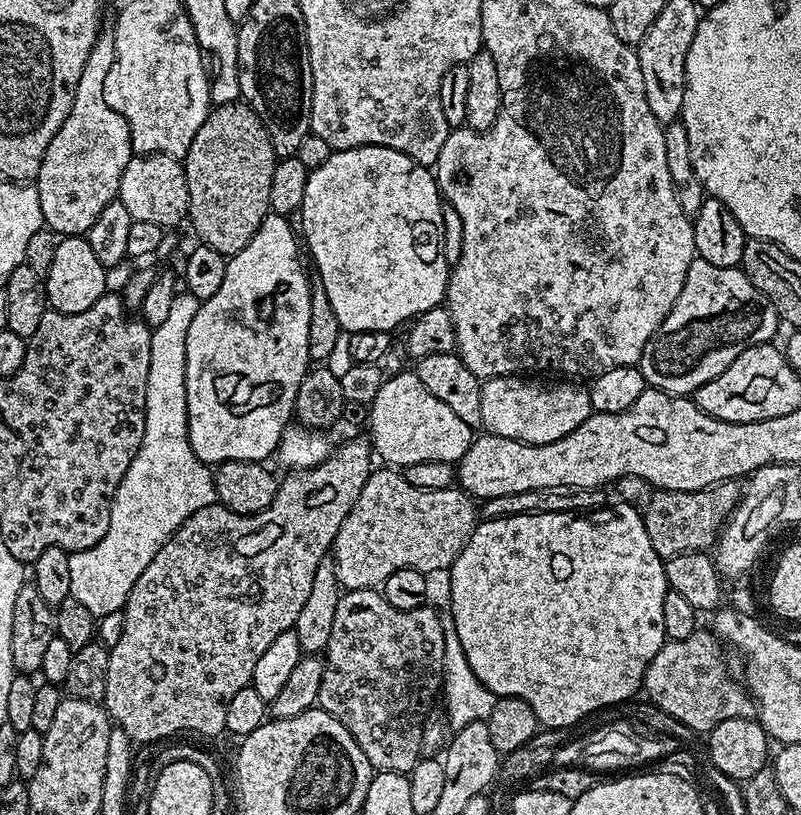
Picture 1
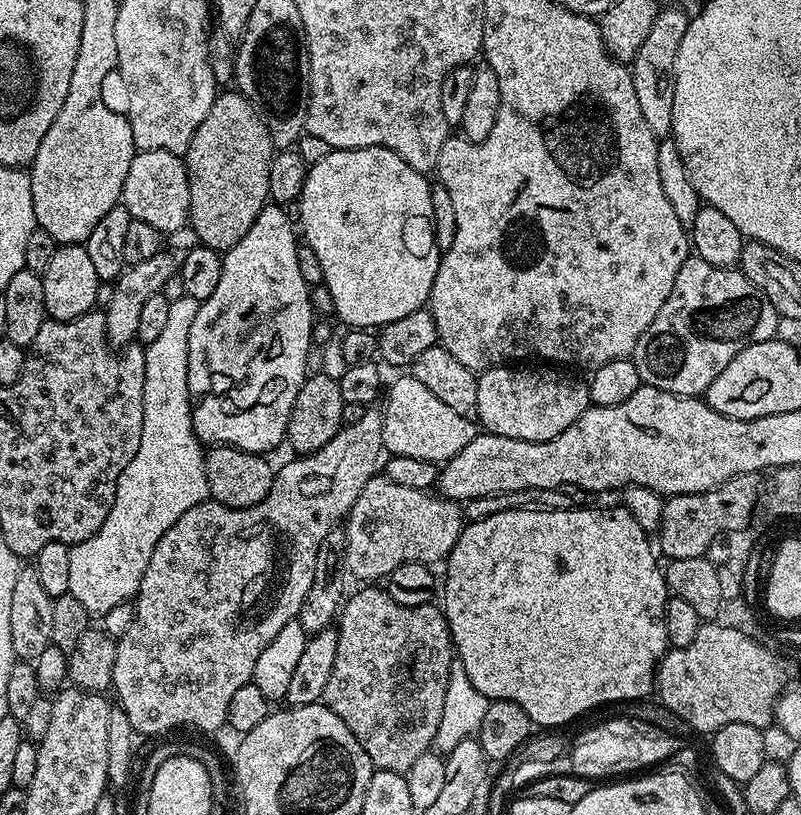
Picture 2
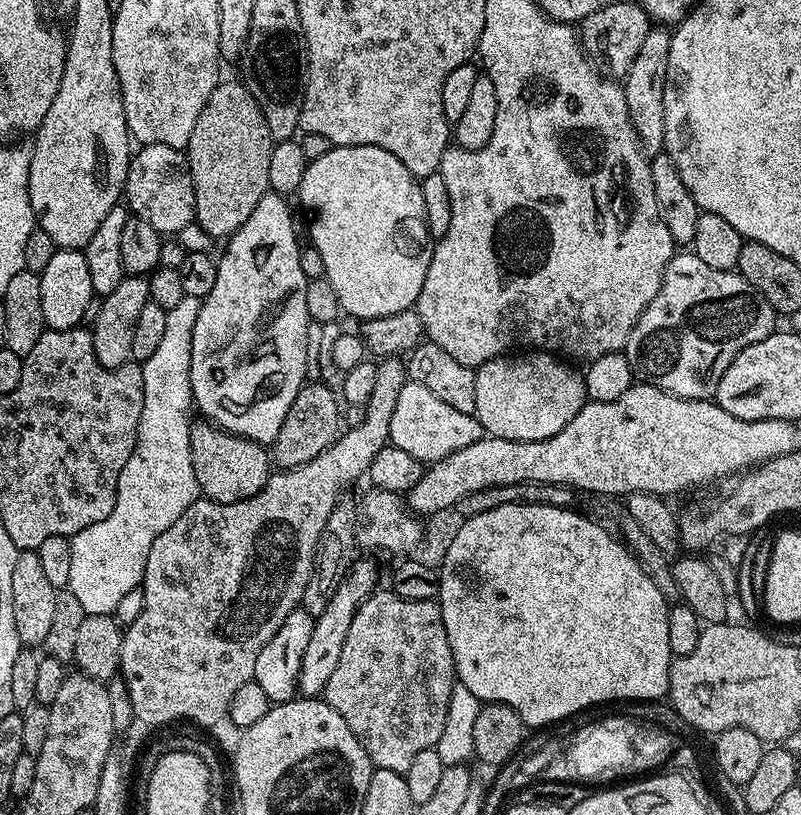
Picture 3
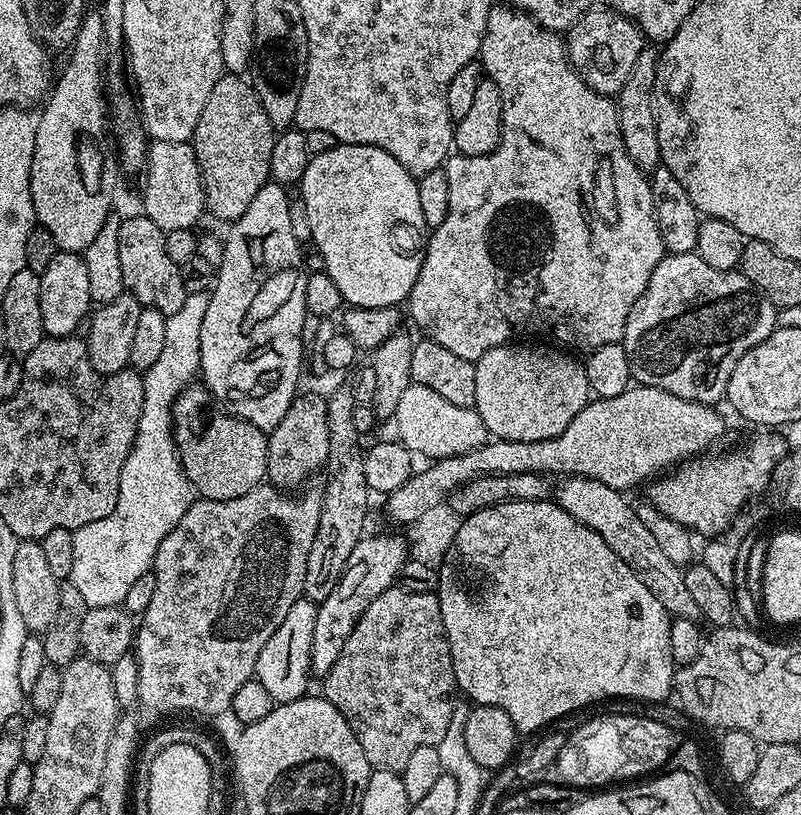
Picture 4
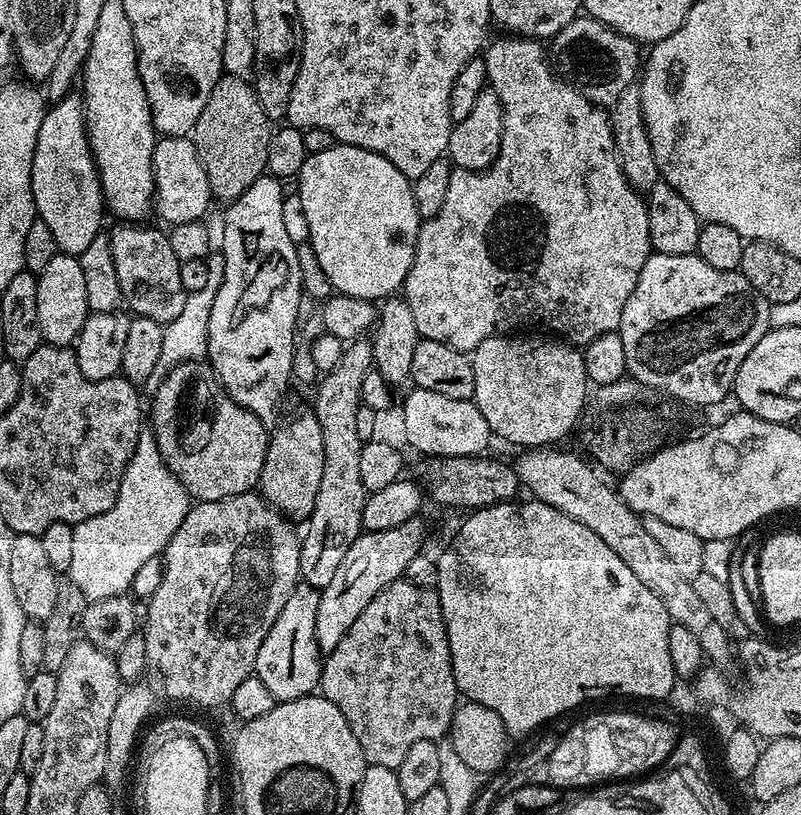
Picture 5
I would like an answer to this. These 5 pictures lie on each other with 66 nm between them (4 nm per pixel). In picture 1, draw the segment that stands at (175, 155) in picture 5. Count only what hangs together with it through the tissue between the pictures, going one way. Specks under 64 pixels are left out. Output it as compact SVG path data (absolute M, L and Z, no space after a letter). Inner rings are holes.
M161 152L133 155L120 179L118 199L126 210L130 210L132 221L154 222L154 226L162 226L165 230L172 230L175 224L183 225L188 215L188 187L183 163L177 157Z

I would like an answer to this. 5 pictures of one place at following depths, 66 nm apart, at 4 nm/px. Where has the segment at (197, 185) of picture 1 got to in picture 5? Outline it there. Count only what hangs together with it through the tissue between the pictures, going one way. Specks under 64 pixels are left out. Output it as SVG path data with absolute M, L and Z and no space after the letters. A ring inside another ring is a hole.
M228 73L220 76L192 131L198 158L202 158L210 190L217 201L237 200L246 186L250 186L250 182L265 175L266 150L269 149L271 133L271 121L262 110L262 104L251 83L245 77Z

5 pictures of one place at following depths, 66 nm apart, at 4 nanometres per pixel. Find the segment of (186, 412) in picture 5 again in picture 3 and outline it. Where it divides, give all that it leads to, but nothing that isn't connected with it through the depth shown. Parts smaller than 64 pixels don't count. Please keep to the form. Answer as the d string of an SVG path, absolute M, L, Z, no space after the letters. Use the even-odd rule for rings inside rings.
M196 422L190 434L190 450L198 486L209 500L223 504L242 502L266 486L270 475L270 452L265 445L244 436L234 436L211 422Z

